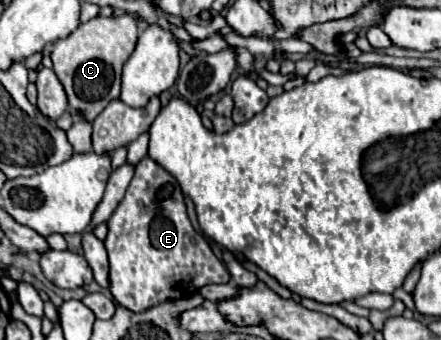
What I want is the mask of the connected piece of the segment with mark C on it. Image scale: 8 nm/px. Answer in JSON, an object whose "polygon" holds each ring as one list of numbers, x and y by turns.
{"polygon":[[94,17,82,23,74,33,58,39,52,45,54,73,58,75,64,91,68,95,70,109,84,115,84,121,94,121,102,109,118,99,120,95,120,73,122,65,128,61,138,39,138,27,134,17]]}

